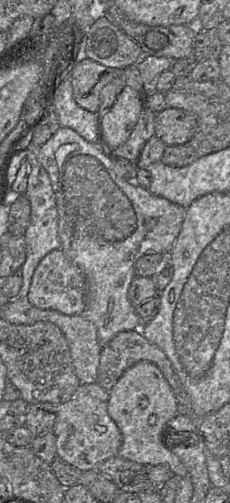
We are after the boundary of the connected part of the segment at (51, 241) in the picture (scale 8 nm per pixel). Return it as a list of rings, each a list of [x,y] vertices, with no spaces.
[[[41,167],[38,175],[38,183],[25,194],[31,206],[30,224],[24,234],[26,242],[26,260],[21,267],[22,286],[18,298],[27,298],[32,277],[35,269],[41,260],[53,250],[60,249],[60,240],[58,236],[58,212],[56,198],[52,190],[50,178],[47,172]]]

